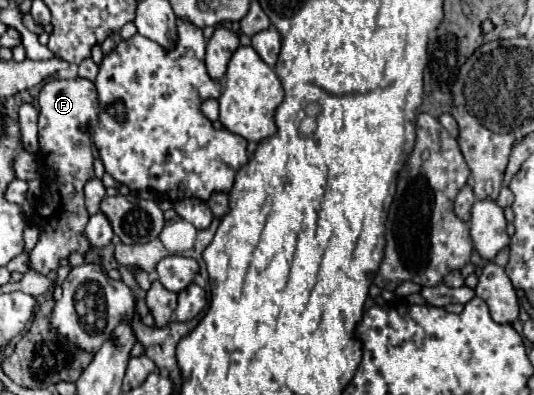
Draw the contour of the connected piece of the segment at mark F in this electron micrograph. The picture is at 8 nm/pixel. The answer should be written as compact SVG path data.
M81 76L73 80L53 78L45 82L39 92L39 152L43 166L51 168L53 172L53 178L47 178L45 182L49 198L39 200L37 210L29 218L31 224L39 226L39 242L29 254L29 266L39 274L57 270L61 260L67 260L73 252L85 256L91 250L85 236L89 214L83 200L83 186L93 178L91 130L97 124L99 108L101 102L95 84Z

